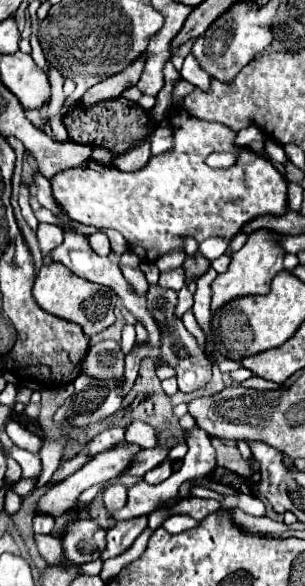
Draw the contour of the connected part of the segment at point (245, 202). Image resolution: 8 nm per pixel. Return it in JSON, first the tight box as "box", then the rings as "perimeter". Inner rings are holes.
{"box":[51,105,287,263],"perimeter":[[[181,105],[171,107],[169,117],[171,129],[173,129],[173,149],[155,155],[149,159],[149,163],[133,173],[119,171],[117,167],[101,165],[93,159],[81,163],[79,167],[65,169],[57,173],[51,179],[53,195],[63,205],[67,215],[83,225],[93,227],[109,227],[117,229],[131,245],[133,253],[143,263],[155,263],[161,255],[183,249],[183,241],[187,237],[193,237],[197,243],[209,239],[209,237],[225,237],[231,239],[235,233],[241,231],[241,227],[259,217],[259,215],[283,215],[287,207],[287,183],[283,175],[271,165],[269,159],[263,155],[251,151],[249,147],[235,145],[237,133],[221,123],[209,123],[203,119],[193,119]],[[217,151],[235,151],[237,163],[229,169],[211,169],[205,159],[211,153]]]}

